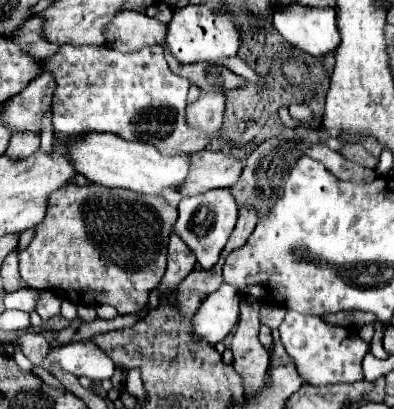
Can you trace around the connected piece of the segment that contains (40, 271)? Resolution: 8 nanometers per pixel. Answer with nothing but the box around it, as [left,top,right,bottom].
[18,184,176,316]

